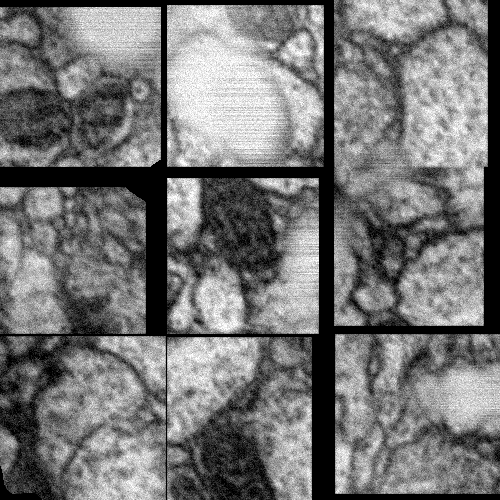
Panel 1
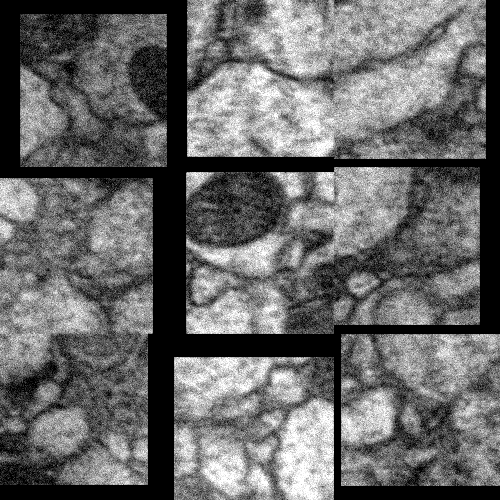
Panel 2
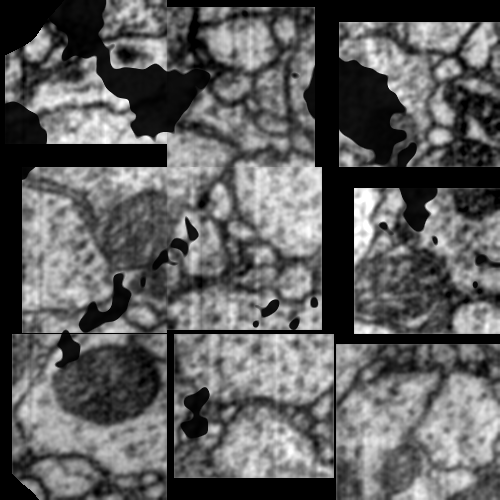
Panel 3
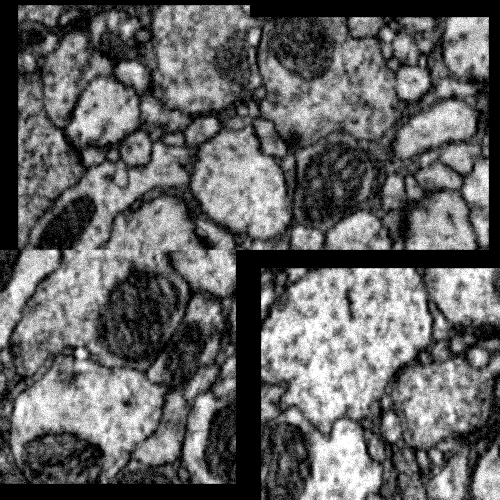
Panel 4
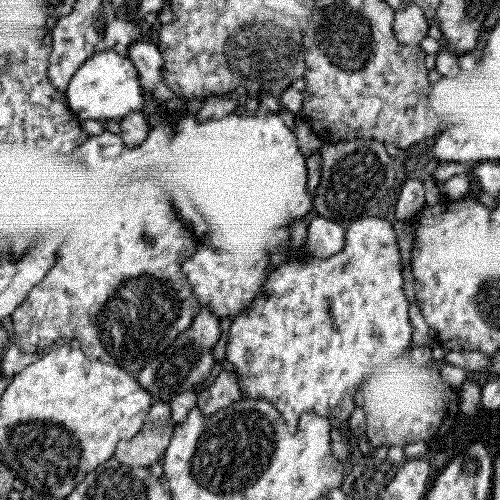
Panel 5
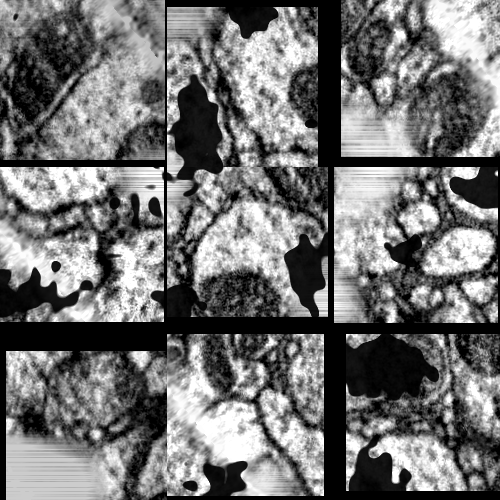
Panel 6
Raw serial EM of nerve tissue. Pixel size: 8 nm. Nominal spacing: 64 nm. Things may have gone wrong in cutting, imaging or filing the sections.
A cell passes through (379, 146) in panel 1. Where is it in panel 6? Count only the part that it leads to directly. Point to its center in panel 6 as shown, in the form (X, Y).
(249, 161)

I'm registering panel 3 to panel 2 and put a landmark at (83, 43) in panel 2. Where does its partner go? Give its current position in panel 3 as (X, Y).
(427, 250)

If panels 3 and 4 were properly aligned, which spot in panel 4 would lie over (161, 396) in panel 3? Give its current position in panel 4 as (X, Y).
(310, 438)

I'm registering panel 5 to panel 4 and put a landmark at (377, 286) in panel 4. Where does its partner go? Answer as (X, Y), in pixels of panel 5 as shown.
(363, 286)

